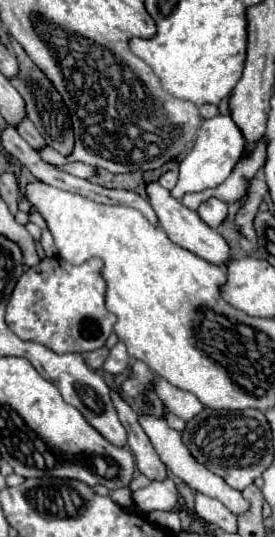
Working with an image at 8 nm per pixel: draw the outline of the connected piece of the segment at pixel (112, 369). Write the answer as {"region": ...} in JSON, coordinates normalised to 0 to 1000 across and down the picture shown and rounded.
{"region":[[[425,637],[425,641],[404,648],[404,659],[396,659],[396,667],[382,670],[375,685],[382,685],[382,693],[425,700],[425,696],[447,696],[447,693],[476,682],[476,674],[484,674],[484,667],[462,659],[455,641],[447,641],[447,637]]]}

